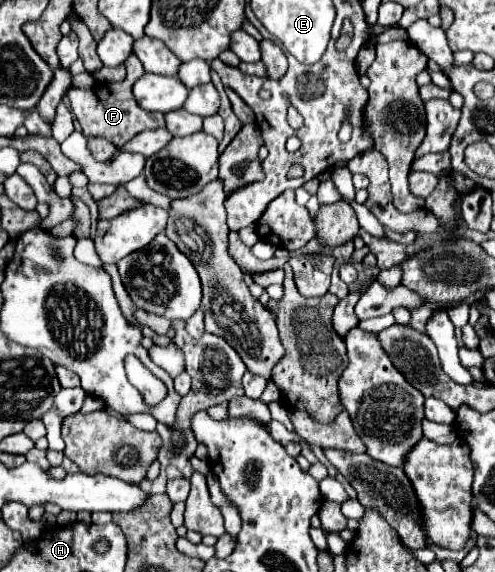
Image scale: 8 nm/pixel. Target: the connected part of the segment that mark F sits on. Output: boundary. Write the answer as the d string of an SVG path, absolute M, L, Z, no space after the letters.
M131 54L124 63L126 67L126 79L120 83L100 83L100 94L94 89L70 89L68 91L68 99L70 99L70 109L76 115L76 119L82 123L82 133L86 137L104 137L110 143L114 143L116 147L122 147L126 141L130 141L134 135L138 135L144 129L160 129L164 127L164 115L162 113L150 113L144 111L134 95L132 95L132 85L136 83L136 79L140 79L144 75L144 67L140 63L140 59L135 54Z

